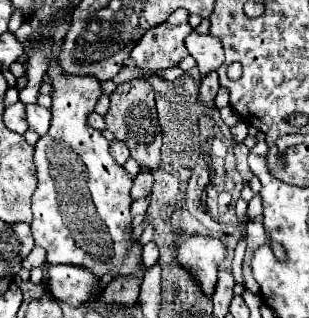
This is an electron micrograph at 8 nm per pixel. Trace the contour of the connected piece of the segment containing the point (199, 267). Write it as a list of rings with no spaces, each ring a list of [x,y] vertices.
[[[179,233],[175,239],[175,263],[181,265],[211,297],[217,283],[219,263],[227,257],[225,245],[215,237]]]

